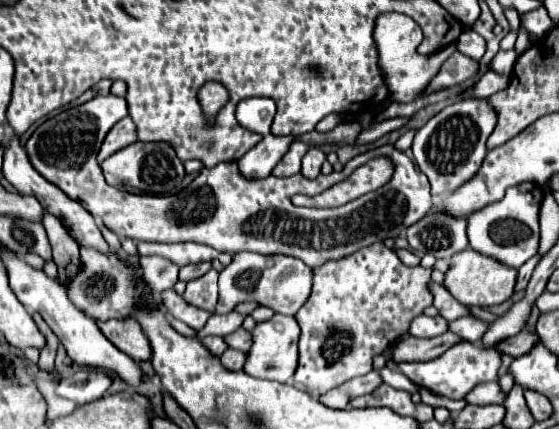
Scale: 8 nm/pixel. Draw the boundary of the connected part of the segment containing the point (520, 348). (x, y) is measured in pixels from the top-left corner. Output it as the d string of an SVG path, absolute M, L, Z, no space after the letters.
M522 330L514 338L508 338L506 342L502 342L502 346L498 346L498 352L510 354L512 358L516 358L520 354L526 354L536 342L538 342L538 336L536 334L532 334L528 330Z

